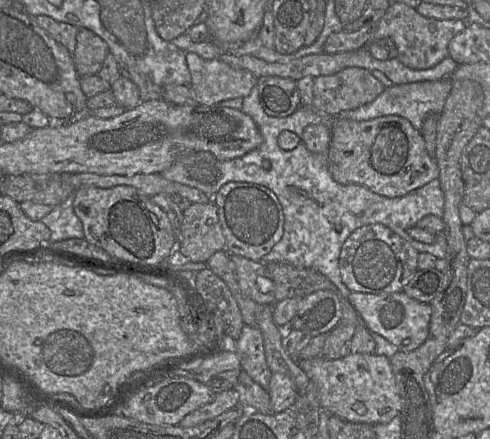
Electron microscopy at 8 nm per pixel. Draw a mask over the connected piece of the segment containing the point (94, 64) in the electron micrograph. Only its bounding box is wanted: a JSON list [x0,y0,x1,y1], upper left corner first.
[73,28,108,77]

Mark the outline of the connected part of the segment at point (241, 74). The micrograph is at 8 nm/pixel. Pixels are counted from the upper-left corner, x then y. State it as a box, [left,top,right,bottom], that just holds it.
[187,53,258,105]

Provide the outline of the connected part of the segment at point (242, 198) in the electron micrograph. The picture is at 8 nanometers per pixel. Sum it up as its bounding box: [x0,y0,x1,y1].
[212,182,284,261]

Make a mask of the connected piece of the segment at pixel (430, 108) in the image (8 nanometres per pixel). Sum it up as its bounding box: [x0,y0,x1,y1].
[338,76,453,130]

